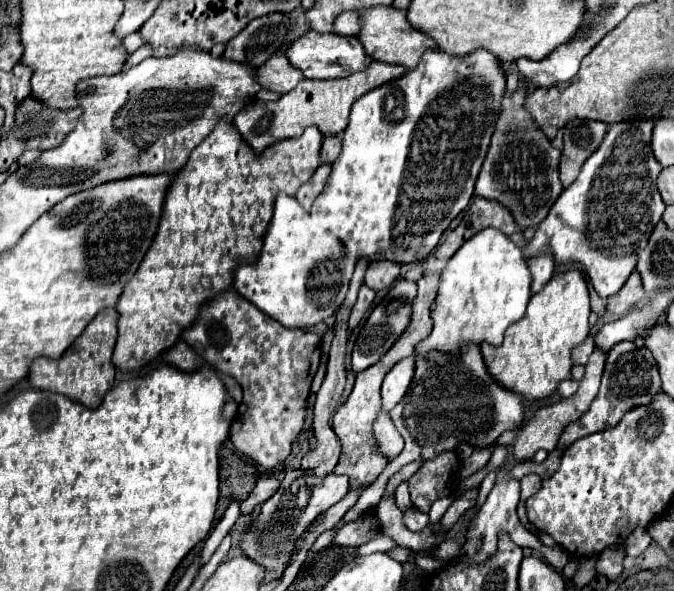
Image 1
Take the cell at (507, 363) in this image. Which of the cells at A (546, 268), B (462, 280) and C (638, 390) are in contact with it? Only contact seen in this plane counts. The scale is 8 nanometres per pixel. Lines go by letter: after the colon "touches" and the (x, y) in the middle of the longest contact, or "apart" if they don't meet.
A: touches (546, 284)
B: touches (507, 327)
C: apart

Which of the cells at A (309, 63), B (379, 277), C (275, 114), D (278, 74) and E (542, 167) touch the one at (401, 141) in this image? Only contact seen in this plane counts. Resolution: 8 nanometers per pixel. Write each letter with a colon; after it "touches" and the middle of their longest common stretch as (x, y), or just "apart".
A: apart
B: touches (388, 260)
C: touches (365, 94)
D: apart
E: touches (489, 143)

